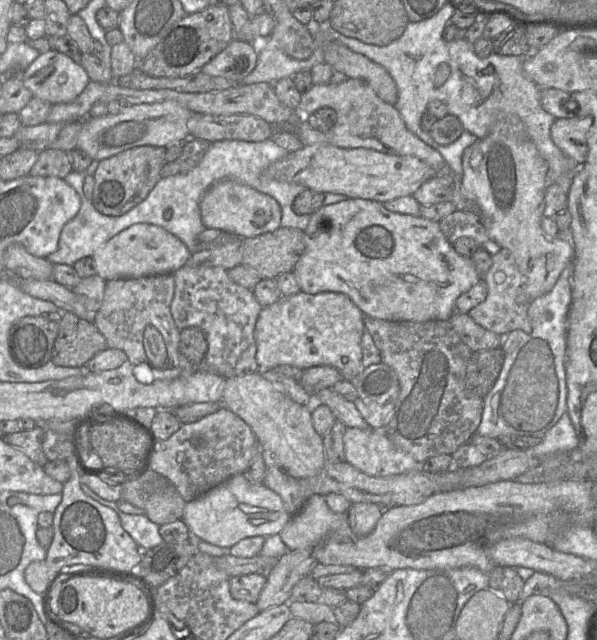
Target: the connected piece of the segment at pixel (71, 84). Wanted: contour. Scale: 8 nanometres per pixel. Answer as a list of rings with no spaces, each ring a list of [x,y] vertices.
[[[50,49],[41,53],[22,73],[22,81],[34,97],[54,105],[73,101],[90,79],[80,63]]]

